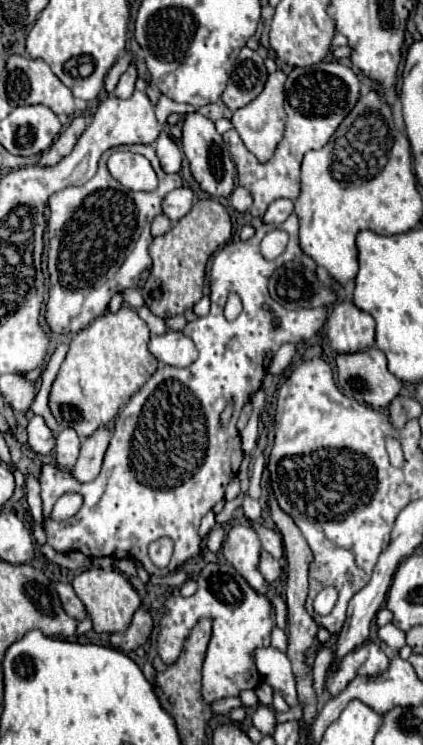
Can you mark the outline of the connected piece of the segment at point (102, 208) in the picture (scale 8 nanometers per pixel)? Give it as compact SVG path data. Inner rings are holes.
M122 145L117 149L136 151L150 159L160 179L160 187L152 193L134 193L122 187L106 167L108 157L116 151L112 147L100 157L98 171L88 183L80 187L66 187L50 197L50 299L46 305L46 321L50 329L56 331L56 335L78 333L100 313L106 313L108 301L114 294L127 288L137 288L138 277L152 268L152 259L148 252L153 240L150 223L160 213L160 203L164 195L176 187L182 187L180 175L168 175L160 169L156 153L150 145Z

